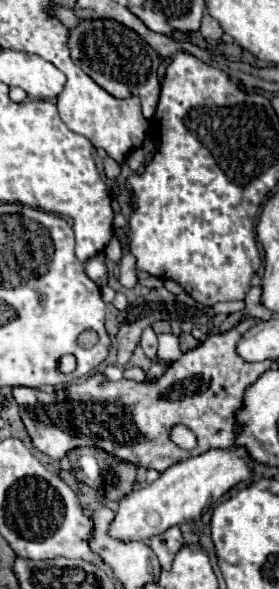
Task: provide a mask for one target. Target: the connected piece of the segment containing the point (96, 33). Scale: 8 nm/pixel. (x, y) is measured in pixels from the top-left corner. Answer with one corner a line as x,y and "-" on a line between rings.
81,20
81,24
71,30
69,36
71,58
83,68
103,90
115,98
139,96
143,100
143,116
151,118
159,100
159,80
157,52
131,28
125,28
113,20

